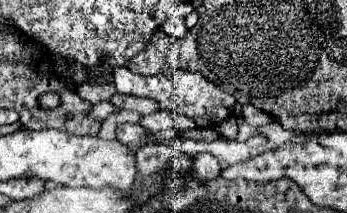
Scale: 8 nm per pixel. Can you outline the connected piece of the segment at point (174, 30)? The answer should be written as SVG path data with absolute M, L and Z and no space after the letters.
M168 16L160 28L174 38L182 38L186 34L186 26L184 26L182 16Z

